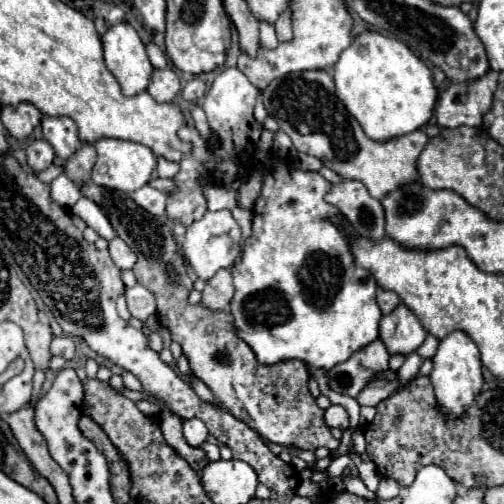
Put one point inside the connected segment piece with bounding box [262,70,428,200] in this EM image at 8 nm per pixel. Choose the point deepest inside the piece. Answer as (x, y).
(304, 104)

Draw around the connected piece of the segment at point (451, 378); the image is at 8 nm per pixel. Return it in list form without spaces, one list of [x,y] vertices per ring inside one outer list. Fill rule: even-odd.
[[[456,330],[448,334],[444,340],[440,340],[438,352],[432,358],[432,362],[434,362],[434,368],[430,372],[430,380],[432,380],[438,404],[444,408],[442,412],[448,414],[450,418],[464,418],[484,384],[478,346],[468,338],[468,334]]]

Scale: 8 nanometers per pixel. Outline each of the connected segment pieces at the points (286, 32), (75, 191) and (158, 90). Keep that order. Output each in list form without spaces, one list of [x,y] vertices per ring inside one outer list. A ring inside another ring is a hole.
[[[290,10],[282,12],[274,26],[276,26],[276,34],[278,34],[278,40],[280,42],[292,40],[292,12]]]
[[[60,174],[60,176],[50,184],[50,188],[52,188],[52,200],[54,200],[58,206],[66,208],[66,210],[70,210],[70,208],[76,204],[76,200],[82,196],[82,194],[80,194],[80,188],[78,188],[66,174]]]
[[[156,68],[152,72],[150,84],[148,84],[148,94],[156,102],[172,102],[174,96],[180,92],[180,80],[170,68]]]

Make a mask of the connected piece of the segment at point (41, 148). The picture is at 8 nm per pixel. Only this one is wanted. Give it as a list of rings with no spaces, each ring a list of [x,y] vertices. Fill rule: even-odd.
[[[34,140],[34,142],[30,142],[28,148],[26,148],[26,160],[28,160],[28,166],[30,166],[34,172],[42,172],[42,170],[46,170],[48,166],[52,166],[54,150],[52,150],[52,146],[48,146],[48,142],[44,142],[44,140]]]

